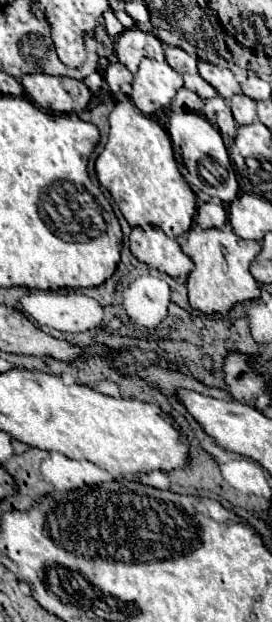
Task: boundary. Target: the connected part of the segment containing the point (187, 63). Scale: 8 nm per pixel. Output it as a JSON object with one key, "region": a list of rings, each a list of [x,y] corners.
{"region":[[[165,45],[165,61],[177,71],[177,73],[191,73],[195,75],[197,73],[197,57],[185,53],[183,49],[179,47],[169,47]]]}

